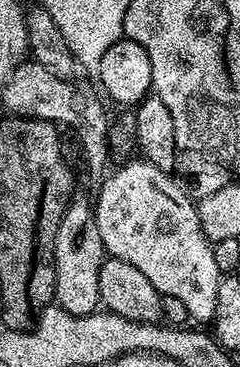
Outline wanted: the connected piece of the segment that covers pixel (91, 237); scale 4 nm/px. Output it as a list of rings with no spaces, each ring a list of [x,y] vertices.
[[[79,194],[72,195],[65,214],[61,214],[61,226],[57,226],[53,258],[55,259],[53,267],[54,303],[74,316],[84,316],[96,311],[100,307],[97,278],[105,259],[105,249],[101,242],[101,230],[97,230],[93,204],[90,199],[86,200]]]

